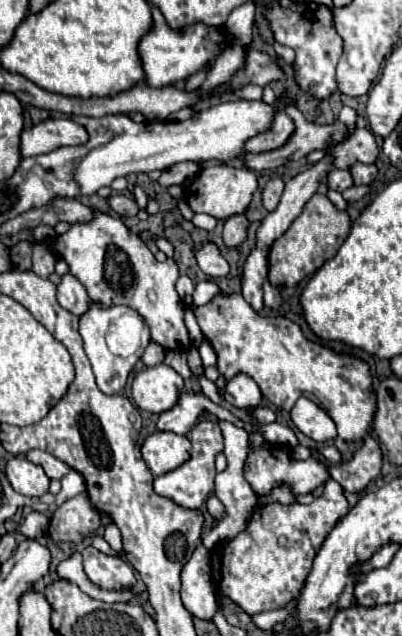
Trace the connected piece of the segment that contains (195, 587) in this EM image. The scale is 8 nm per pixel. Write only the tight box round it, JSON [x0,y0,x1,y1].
[182,544,216,620]

